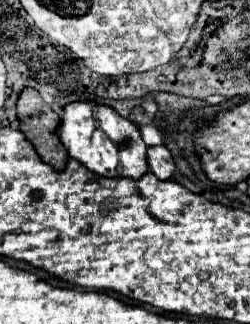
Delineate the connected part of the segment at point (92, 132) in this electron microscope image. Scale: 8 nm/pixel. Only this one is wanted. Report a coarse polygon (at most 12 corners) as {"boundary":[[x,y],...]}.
{"boundary":[[71,102],[57,136],[107,178],[139,178],[147,144],[107,104]]}

